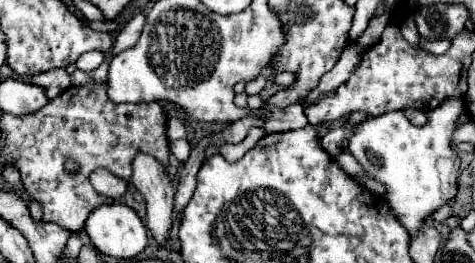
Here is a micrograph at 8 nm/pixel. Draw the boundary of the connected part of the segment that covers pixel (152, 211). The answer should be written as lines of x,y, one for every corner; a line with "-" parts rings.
137,153
133,159
133,175
131,183
141,191
147,203
147,227
151,229
155,241
159,245
169,243
169,233
173,227
173,195
175,189
171,185
171,177
151,155

